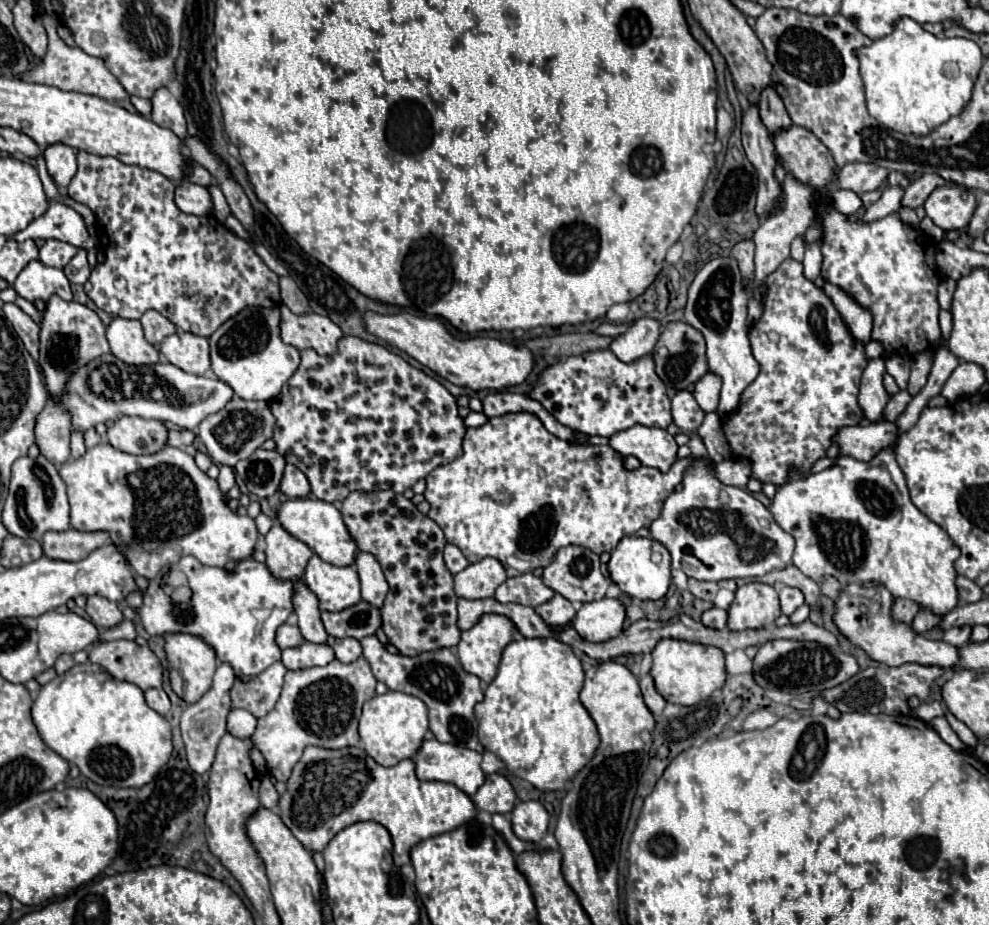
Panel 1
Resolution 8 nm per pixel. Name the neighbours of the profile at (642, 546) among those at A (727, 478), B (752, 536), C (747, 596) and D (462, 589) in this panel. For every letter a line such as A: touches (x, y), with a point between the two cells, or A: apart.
A: apart
B: touches (665, 547)
C: apart
D: apart

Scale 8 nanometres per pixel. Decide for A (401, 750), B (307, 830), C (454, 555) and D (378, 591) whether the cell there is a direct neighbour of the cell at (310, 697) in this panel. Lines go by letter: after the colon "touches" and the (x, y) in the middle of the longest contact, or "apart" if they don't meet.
A: touches (359, 718)
B: touches (321, 747)
C: apart
D: apart

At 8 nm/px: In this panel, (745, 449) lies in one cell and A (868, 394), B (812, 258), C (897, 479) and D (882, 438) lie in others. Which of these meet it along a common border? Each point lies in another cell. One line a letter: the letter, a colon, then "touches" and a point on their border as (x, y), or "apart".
A: touches (858, 392)
B: touches (804, 275)
C: touches (784, 483)
D: touches (847, 426)

